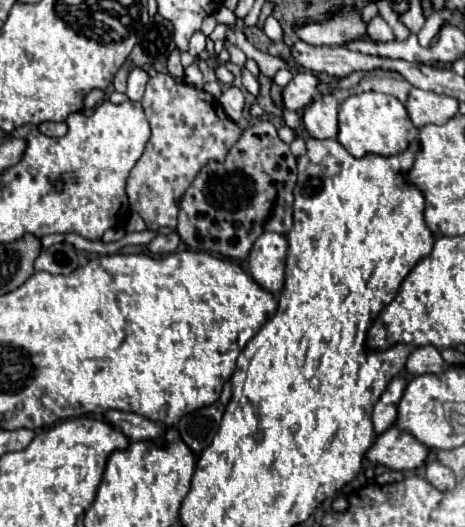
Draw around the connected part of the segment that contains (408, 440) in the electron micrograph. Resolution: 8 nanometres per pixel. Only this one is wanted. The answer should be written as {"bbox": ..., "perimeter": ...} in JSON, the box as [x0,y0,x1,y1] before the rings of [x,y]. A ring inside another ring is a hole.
{"bbox":[366,427,428,471],"perimeter":[[[398,427],[376,435],[370,451],[366,451],[366,459],[394,471],[412,471],[424,463],[426,455],[428,447],[418,443],[412,435],[406,435],[406,431],[398,431]]]}

